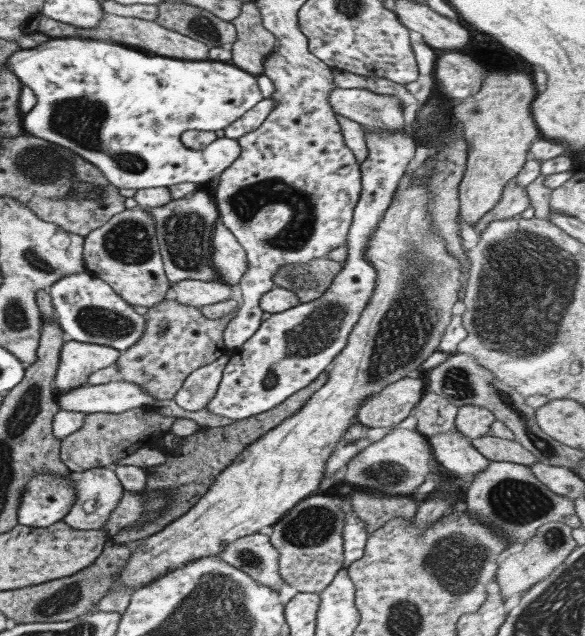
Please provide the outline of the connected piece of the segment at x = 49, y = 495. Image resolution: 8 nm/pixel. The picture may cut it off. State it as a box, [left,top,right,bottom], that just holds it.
[17,474,75,529]

